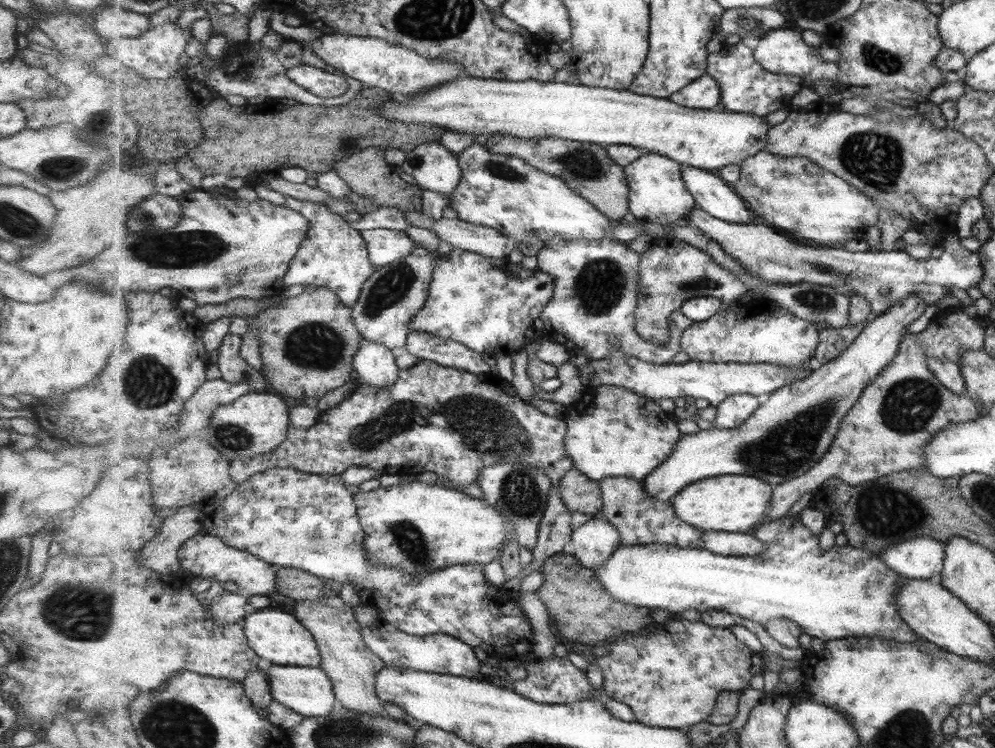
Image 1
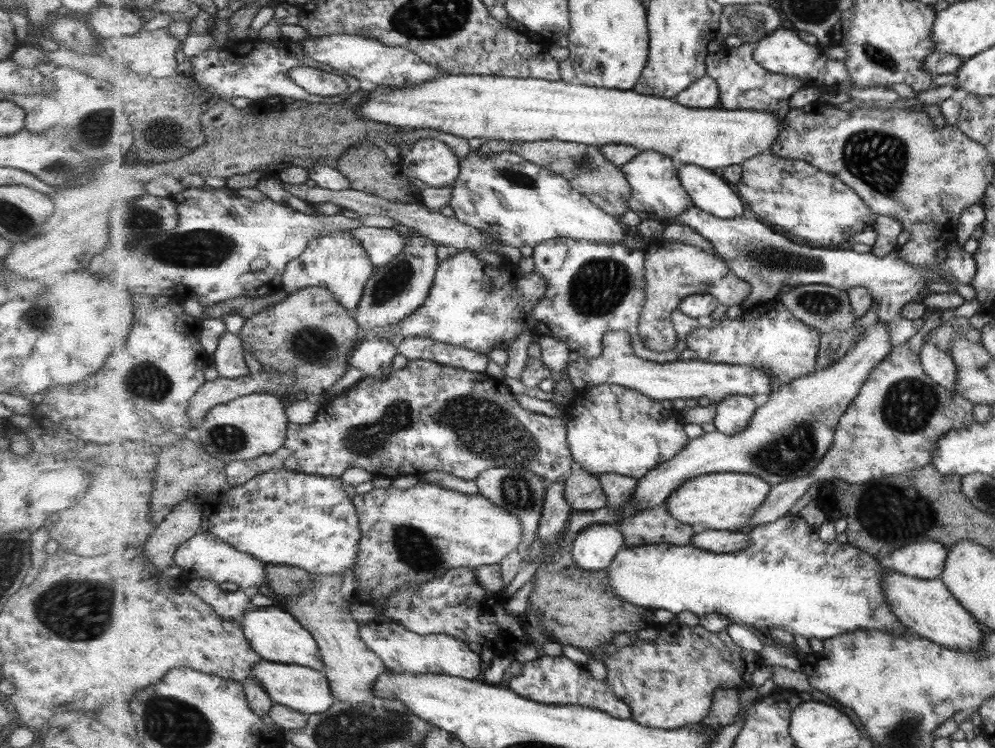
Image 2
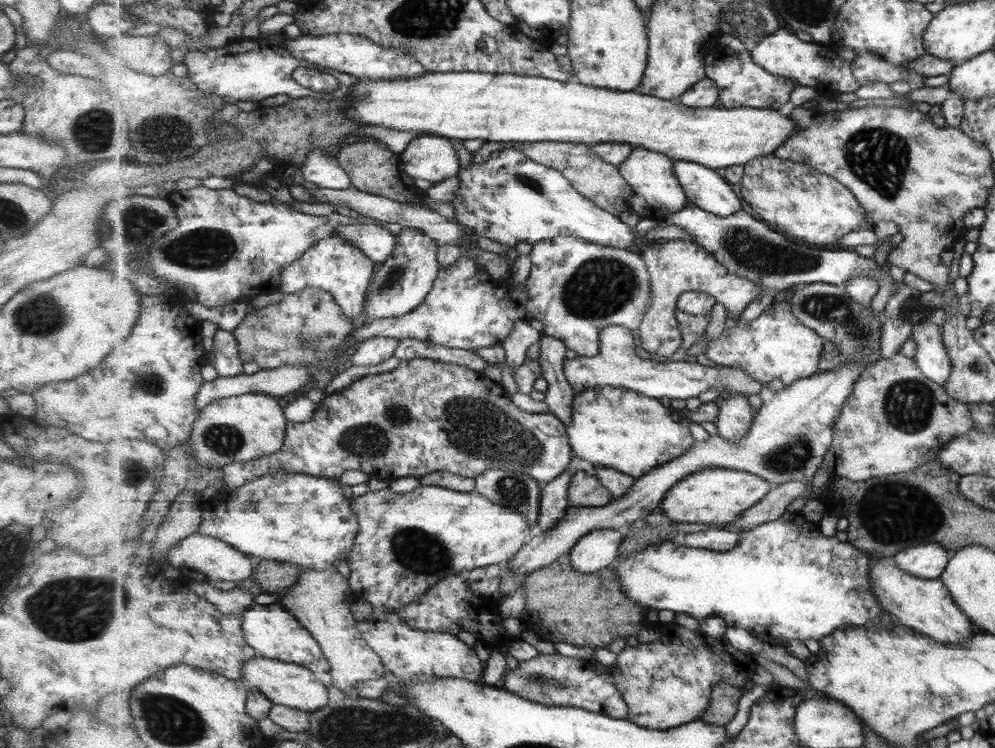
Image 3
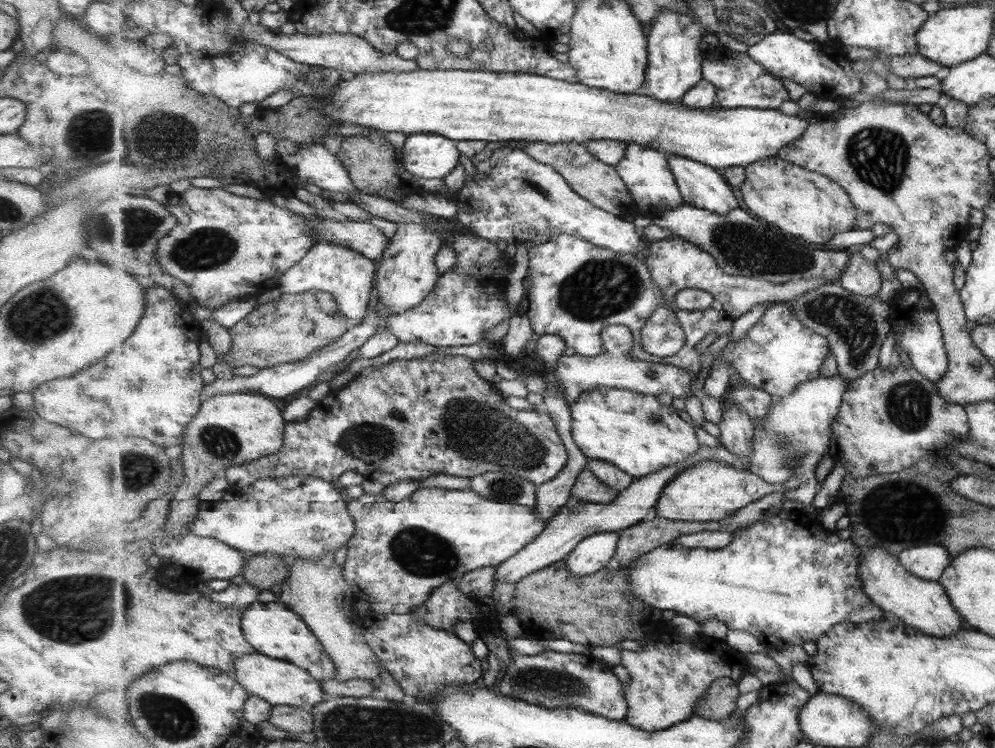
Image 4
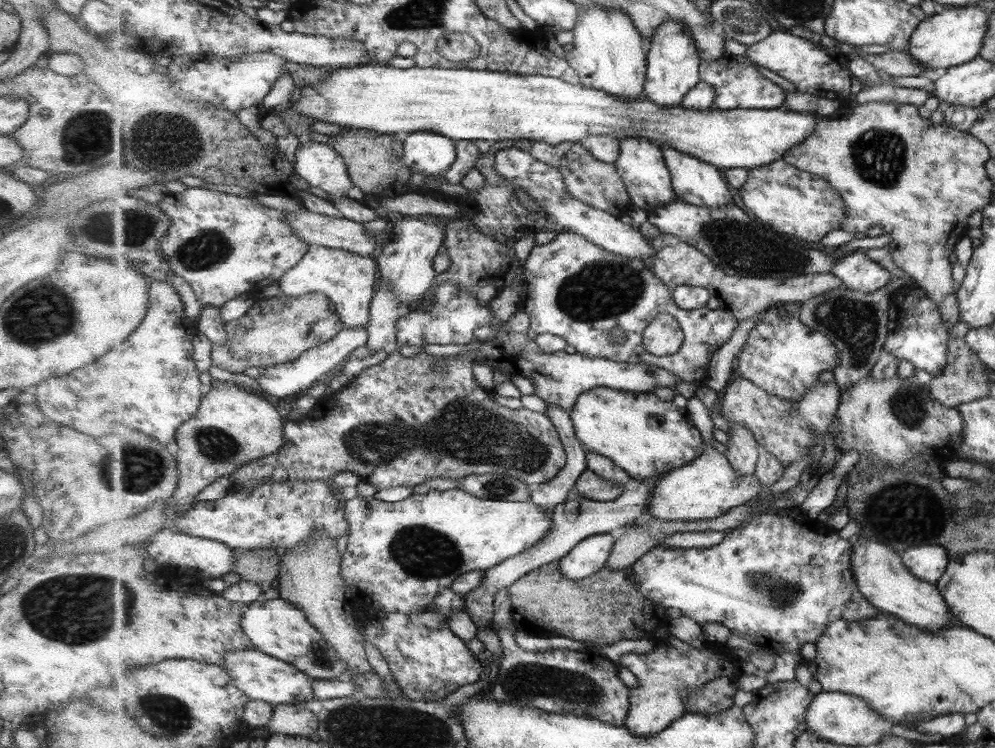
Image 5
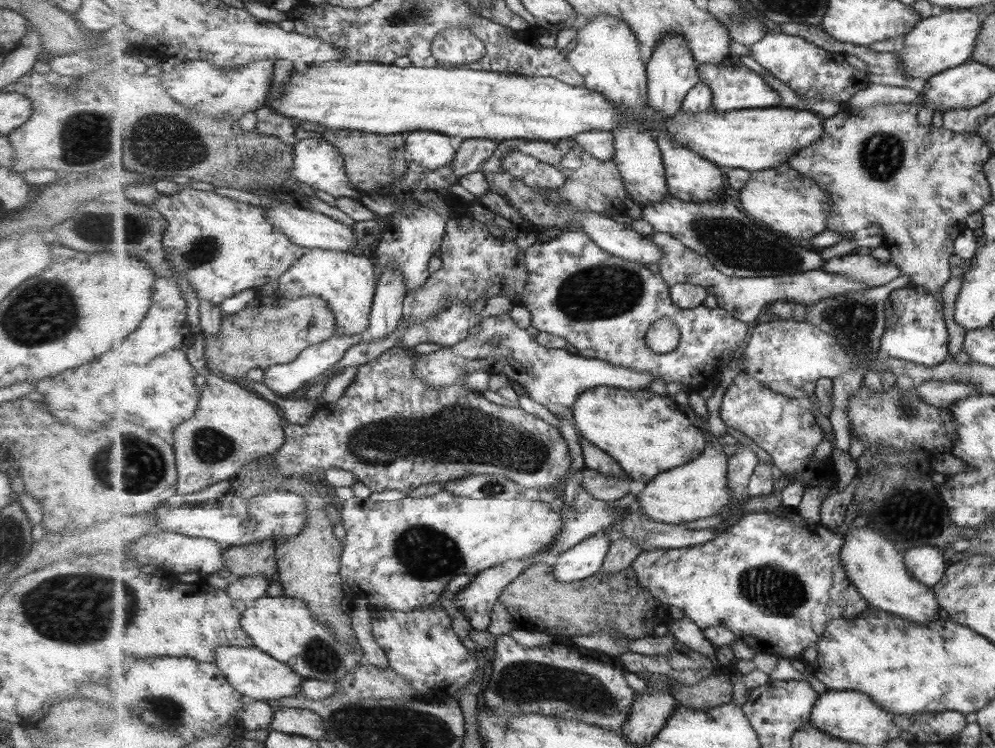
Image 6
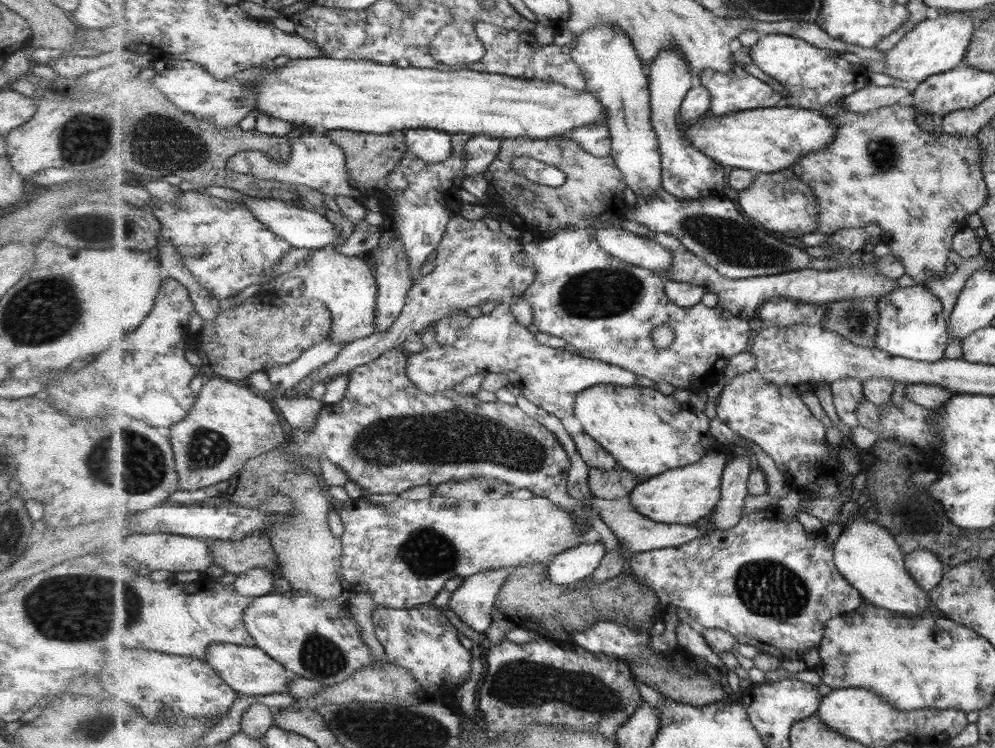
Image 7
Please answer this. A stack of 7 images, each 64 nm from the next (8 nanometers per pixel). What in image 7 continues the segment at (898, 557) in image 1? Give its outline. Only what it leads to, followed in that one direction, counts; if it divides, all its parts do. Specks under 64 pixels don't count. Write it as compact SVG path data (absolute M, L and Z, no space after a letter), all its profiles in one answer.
M915 550L906 554L906 569L927 592L944 580L944 562L931 550Z

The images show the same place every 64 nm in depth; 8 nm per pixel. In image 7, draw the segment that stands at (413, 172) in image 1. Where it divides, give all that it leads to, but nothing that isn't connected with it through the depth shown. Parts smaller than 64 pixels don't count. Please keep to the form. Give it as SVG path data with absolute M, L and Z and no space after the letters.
M431 129L405 130L407 155L423 158L425 162L445 162L454 150L452 134Z

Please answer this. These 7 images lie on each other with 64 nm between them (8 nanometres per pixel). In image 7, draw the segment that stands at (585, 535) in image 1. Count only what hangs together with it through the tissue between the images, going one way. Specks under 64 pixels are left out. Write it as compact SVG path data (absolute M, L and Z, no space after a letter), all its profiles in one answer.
M600 539L590 544L581 543L555 556L549 565L549 577L560 585L587 580L606 556L607 548Z

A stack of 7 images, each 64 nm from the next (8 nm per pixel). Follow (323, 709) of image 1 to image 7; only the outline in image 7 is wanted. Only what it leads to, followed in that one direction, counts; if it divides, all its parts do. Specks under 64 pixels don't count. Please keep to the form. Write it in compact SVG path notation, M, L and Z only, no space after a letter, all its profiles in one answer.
M214 644L207 650L205 661L221 673L223 681L234 687L240 694L249 696L271 696L289 692L291 682L299 675L287 670L284 664L277 662L267 651L257 646L239 646L236 644Z

